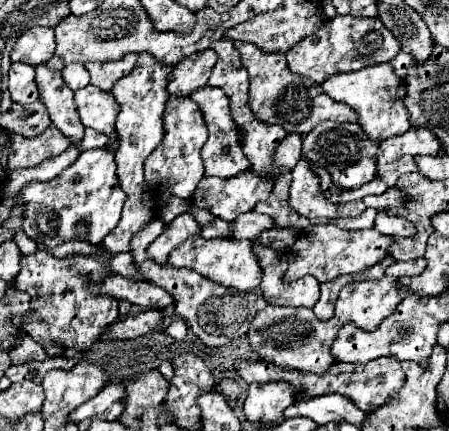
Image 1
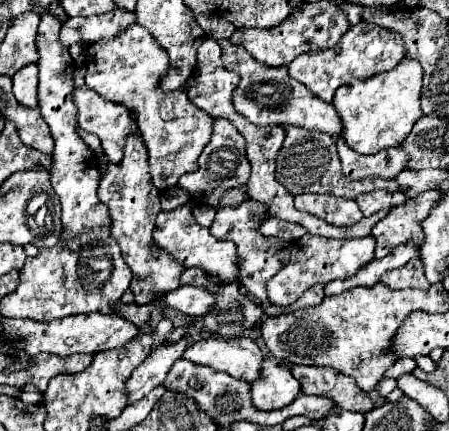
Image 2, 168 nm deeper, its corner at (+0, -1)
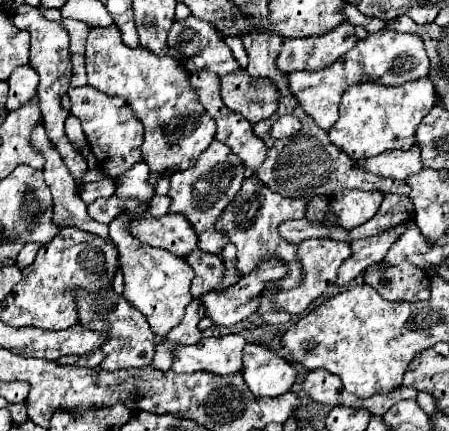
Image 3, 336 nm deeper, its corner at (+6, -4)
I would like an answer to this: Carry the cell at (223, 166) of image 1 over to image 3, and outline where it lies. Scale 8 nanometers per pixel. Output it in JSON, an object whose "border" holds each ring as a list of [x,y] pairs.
{"border":[[[214,139],[210,147],[198,157],[194,167],[186,171],[176,171],[170,177],[170,191],[168,191],[168,195],[172,197],[170,211],[184,213],[188,221],[192,221],[192,227],[196,229],[196,235],[200,237],[200,249],[206,253],[220,253],[220,249],[228,243],[228,237],[224,237],[222,233],[214,229],[214,221],[238,193],[240,185],[246,179],[244,171],[246,169],[240,157],[234,155],[226,143]]]}

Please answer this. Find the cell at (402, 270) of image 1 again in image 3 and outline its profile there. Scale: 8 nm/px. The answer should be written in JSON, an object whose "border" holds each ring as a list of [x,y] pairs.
{"border":[[[406,261],[404,265],[398,265],[398,267],[384,267],[380,263],[372,265],[364,273],[364,281],[372,285],[388,301],[420,301],[420,299],[430,297],[430,281],[428,281],[426,271],[416,269],[414,265],[408,265]]]}

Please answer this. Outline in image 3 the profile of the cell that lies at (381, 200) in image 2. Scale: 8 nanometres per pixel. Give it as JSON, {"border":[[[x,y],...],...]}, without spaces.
{"border":[[[342,191],[332,197],[332,209],[340,227],[350,231],[376,215],[382,199],[384,193],[380,191]]]}

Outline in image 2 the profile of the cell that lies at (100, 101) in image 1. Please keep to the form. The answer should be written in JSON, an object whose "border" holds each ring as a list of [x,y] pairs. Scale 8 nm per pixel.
{"border":[[[88,86],[74,88],[74,104],[78,108],[78,124],[86,132],[96,134],[100,138],[100,142],[102,142],[102,150],[108,156],[108,162],[118,164],[118,160],[122,160],[122,154],[124,154],[126,138],[132,136],[132,134],[138,134],[138,126],[136,126],[134,118],[132,118],[132,114],[122,104],[116,104],[116,102],[110,102],[110,100],[102,98],[94,90],[90,90]]]}

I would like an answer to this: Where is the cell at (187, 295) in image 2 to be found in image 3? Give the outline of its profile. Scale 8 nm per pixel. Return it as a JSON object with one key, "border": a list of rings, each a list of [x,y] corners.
{"border":[[[272,257],[268,261],[262,261],[248,277],[242,277],[236,285],[228,287],[226,291],[220,291],[220,293],[212,291],[212,293],[204,295],[202,307],[206,309],[206,317],[210,317],[212,323],[222,325],[222,327],[236,325],[238,321],[246,319],[248,315],[252,315],[258,309],[258,295],[264,289],[264,285],[268,281],[276,281],[276,279],[282,279],[282,277],[284,277],[284,265],[280,265],[280,261],[276,261],[276,257]]]}

